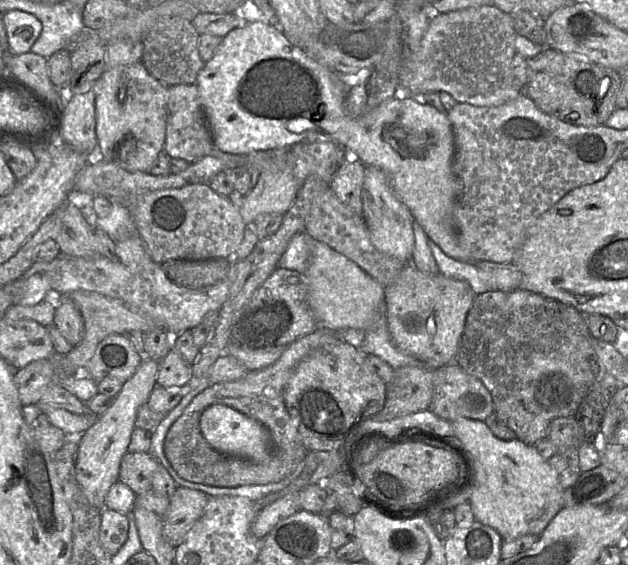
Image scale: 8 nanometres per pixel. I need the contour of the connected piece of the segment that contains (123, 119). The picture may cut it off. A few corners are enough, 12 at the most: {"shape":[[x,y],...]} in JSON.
{"shape":[[141,61],[94,85],[99,158],[150,172],[168,86]]}

